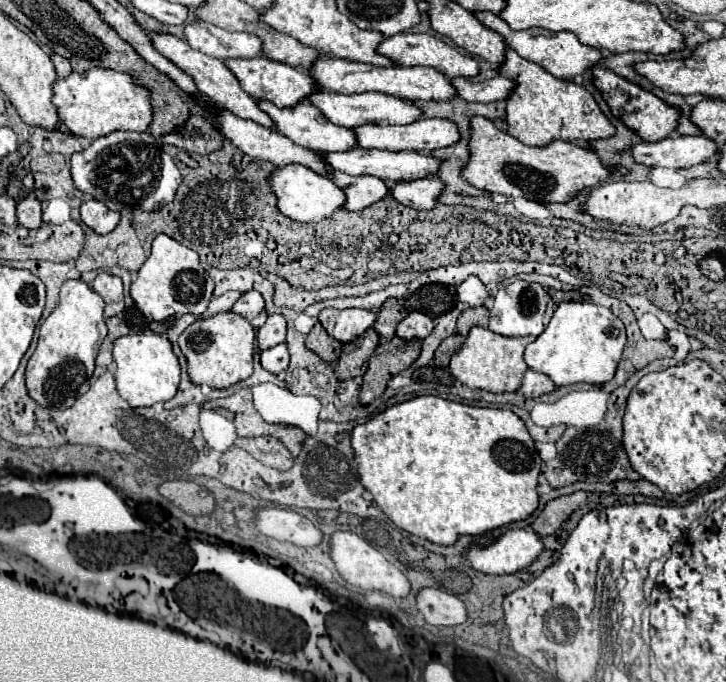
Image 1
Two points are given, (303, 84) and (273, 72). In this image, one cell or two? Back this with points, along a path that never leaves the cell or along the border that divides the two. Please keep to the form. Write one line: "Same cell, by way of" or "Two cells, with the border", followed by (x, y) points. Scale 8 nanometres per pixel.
Same cell, by way of (287, 73)

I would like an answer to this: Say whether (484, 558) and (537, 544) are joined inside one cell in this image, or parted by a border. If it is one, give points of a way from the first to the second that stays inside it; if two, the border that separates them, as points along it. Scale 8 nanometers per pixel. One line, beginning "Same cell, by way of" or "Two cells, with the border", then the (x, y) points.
Same cell, by way of (505, 565)

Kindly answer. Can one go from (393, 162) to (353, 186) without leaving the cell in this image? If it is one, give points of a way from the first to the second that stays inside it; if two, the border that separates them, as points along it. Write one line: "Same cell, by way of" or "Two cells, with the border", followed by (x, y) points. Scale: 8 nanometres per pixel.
Two cells, with the border (331, 171), (340, 171), (355, 177), (365, 175), (378, 177), (390, 186)

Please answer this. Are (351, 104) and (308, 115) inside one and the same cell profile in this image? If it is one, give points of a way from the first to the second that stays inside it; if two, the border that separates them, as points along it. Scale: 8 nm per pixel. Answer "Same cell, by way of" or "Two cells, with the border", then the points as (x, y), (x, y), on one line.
Two cells, with the border (307, 98), (331, 123), (352, 129)

